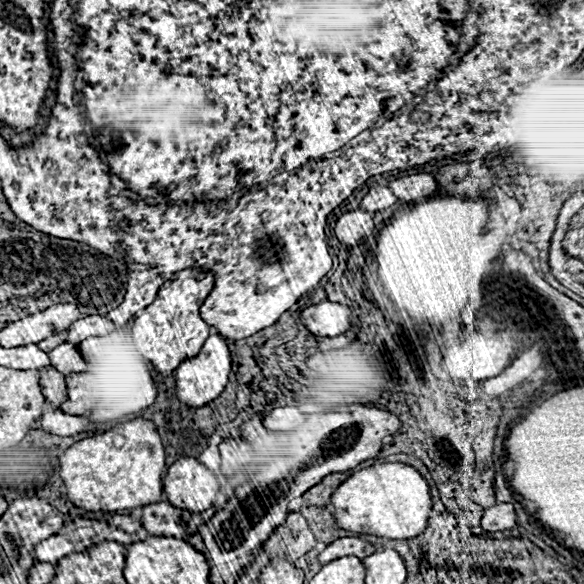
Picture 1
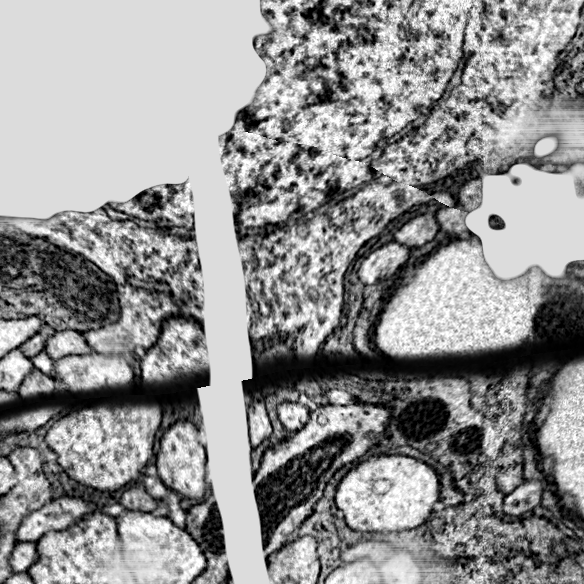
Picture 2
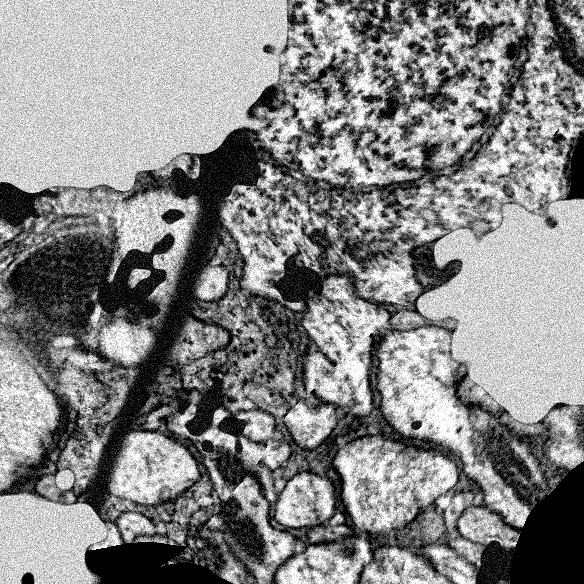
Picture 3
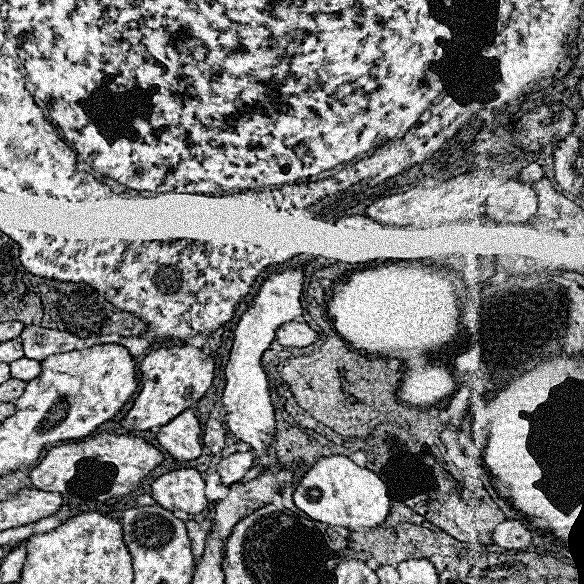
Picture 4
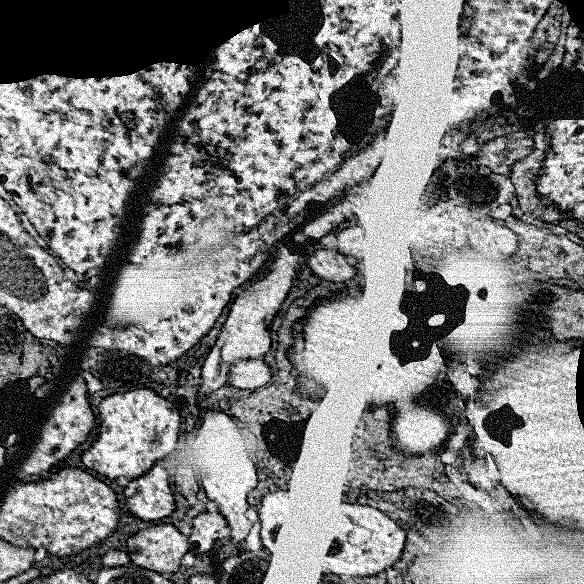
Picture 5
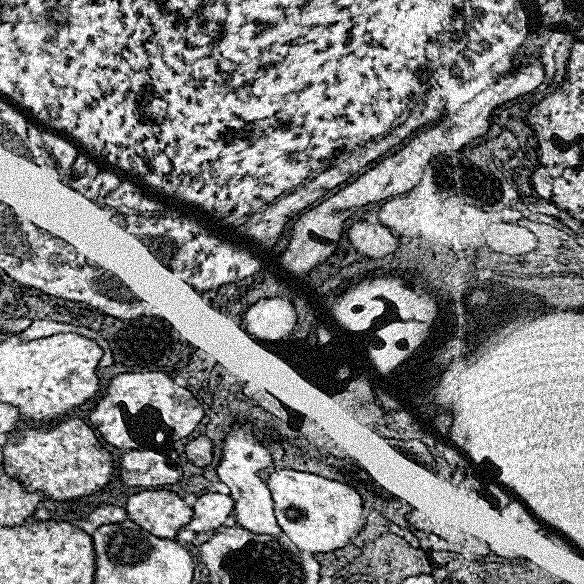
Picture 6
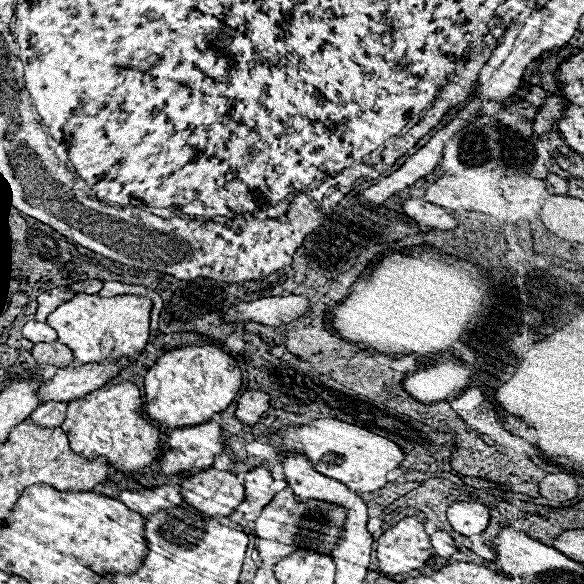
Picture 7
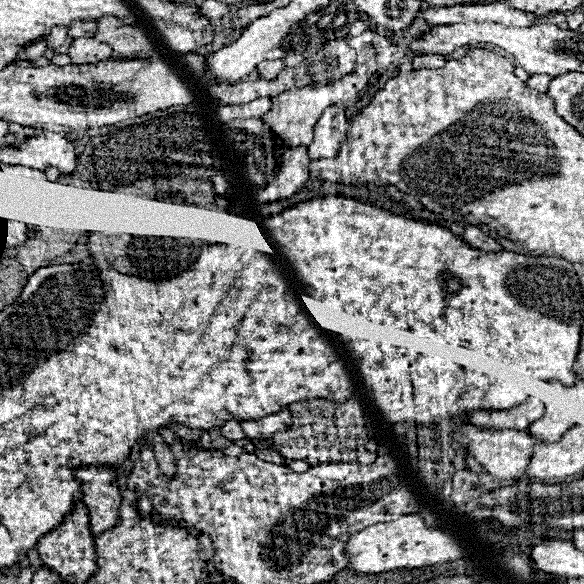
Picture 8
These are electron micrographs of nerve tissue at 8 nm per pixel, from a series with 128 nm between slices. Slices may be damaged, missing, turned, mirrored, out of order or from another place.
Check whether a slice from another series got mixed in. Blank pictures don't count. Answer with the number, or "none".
8

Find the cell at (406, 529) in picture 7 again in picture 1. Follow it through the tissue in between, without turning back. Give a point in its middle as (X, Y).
(342, 579)

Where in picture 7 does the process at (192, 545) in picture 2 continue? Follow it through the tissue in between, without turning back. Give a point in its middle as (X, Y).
(196, 559)

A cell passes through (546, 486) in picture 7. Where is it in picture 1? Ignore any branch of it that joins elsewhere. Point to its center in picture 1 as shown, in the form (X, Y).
(502, 516)

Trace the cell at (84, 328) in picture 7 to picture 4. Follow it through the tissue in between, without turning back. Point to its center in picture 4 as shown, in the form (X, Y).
(46, 418)

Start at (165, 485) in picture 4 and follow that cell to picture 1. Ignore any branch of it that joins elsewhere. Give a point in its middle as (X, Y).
(190, 485)

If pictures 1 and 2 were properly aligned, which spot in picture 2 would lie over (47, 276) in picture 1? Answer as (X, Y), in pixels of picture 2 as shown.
(34, 271)

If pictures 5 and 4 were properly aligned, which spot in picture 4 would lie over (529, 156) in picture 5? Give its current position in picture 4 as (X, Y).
(565, 124)

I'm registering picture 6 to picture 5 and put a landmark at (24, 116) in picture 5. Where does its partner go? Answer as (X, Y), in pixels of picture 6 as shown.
(19, 45)

